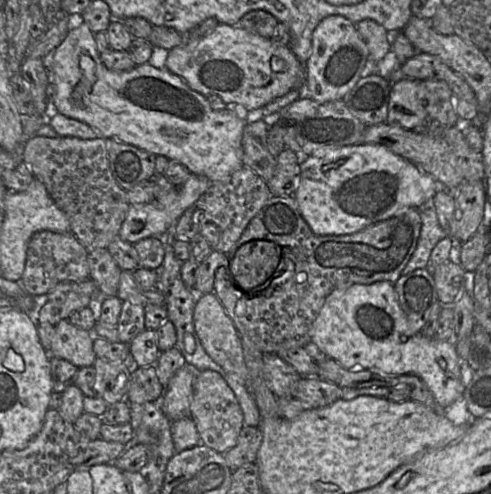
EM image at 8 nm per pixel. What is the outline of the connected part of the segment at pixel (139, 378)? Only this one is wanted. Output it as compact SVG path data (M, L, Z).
M154 366L138 367L130 379L130 387L126 396L128 403L145 404L161 397L165 388L159 381Z

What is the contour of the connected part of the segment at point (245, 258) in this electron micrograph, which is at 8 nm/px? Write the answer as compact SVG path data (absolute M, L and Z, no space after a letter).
M257 240L243 244L230 260L230 272L245 295L273 279L281 262L282 248L278 244Z

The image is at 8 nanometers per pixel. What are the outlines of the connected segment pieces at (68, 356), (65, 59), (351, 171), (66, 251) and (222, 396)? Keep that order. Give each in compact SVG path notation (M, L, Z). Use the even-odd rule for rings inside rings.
M68 319L55 325L50 355L72 363L78 368L92 366L96 360L93 332L74 326Z
M68 15L70 30L63 42L54 50L51 57L45 56L43 59L45 67L47 68L49 81L50 81L50 107L51 111L56 111L69 118L81 121L96 131L98 131L102 138L116 139L120 142L133 145L139 149L145 150L156 156L164 156L169 160L175 160L183 164L191 174L205 176L210 182L221 181L228 176L232 175L235 171L244 167L243 164L243 149L242 149L242 136L243 129L246 125L246 121L239 117L239 115L232 109L213 110L207 100L207 97L201 93L192 90L188 84L179 76L170 72L165 67L156 68L150 65L148 62L142 65L136 65L134 68L116 72L106 68L100 59L100 54L96 48L96 42L94 33L88 27L88 25L80 18L80 15Z
M354 144L342 147L320 148L314 151L311 155L307 157L307 159L304 160L304 162L300 164L298 176L298 186L296 191L294 192L293 197L297 202L302 218L305 220L313 234L316 236L339 236L359 232L372 224L400 215L407 211L409 208L419 208L425 202L432 199L436 192L445 189L440 182L437 182L429 174L426 174L420 164L413 163L408 159L405 159L395 154L394 152L388 150L386 147L373 144Z
M40 231L29 241L25 270L20 281L24 291L31 296L43 296L58 283L69 281L79 283L89 279L89 265L86 248L71 232L56 233Z
M213 370L199 371L193 383L190 410L202 444L222 454L237 445L244 427L244 415L233 390L221 374Z

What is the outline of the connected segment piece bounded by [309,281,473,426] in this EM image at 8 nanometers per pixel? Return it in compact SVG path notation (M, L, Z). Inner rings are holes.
M393 283L353 284L334 290L326 297L309 335L327 357L347 369L419 376L454 425L469 426L473 421L464 397L465 374L454 343L412 332Z

